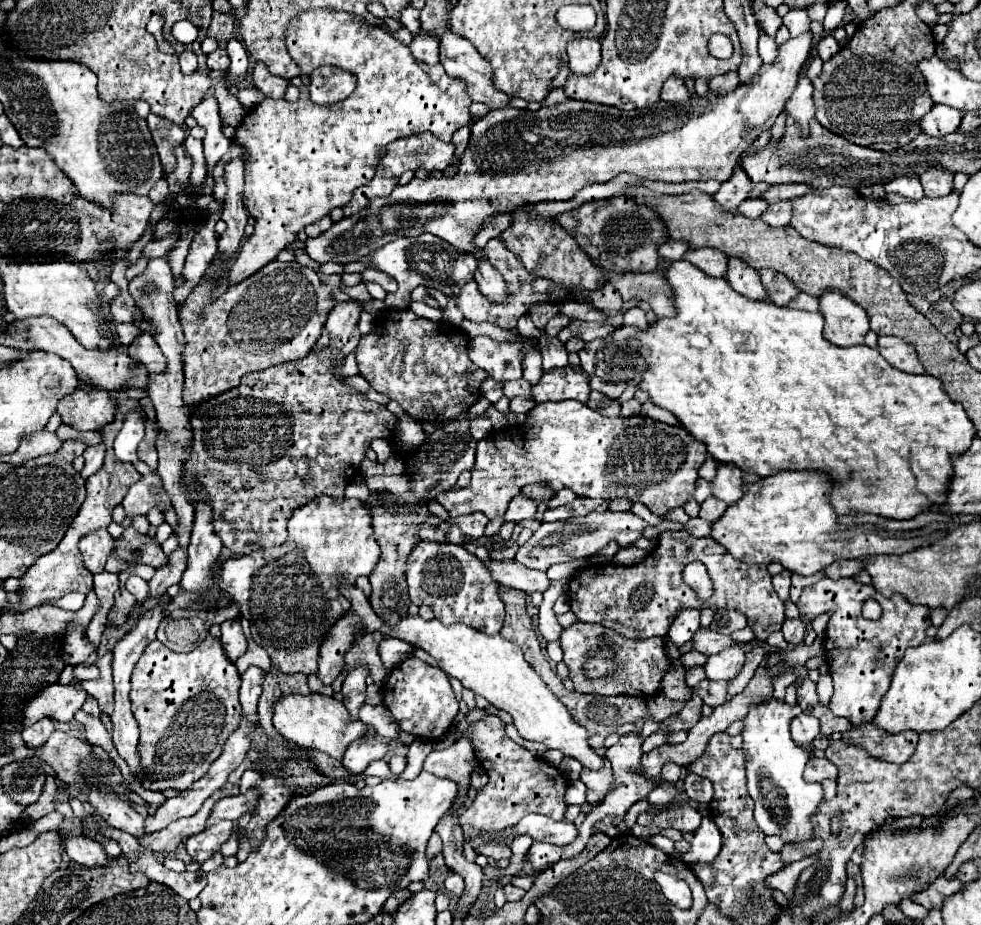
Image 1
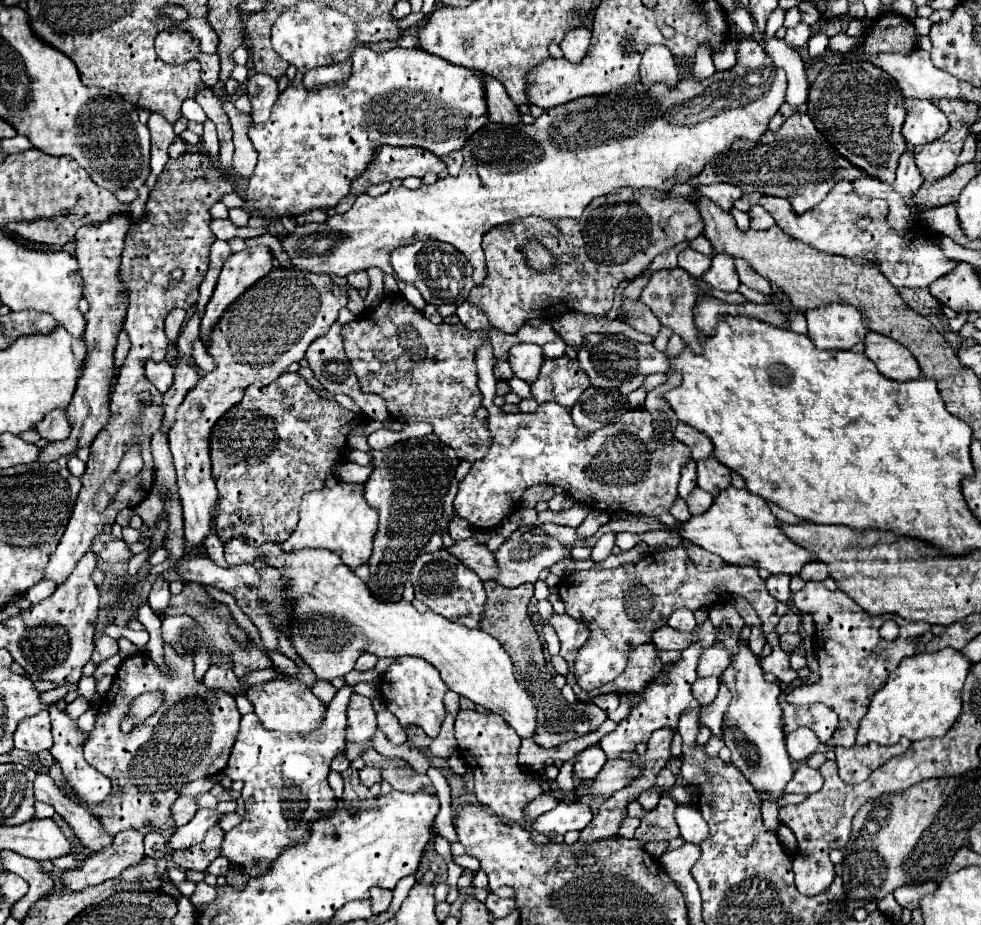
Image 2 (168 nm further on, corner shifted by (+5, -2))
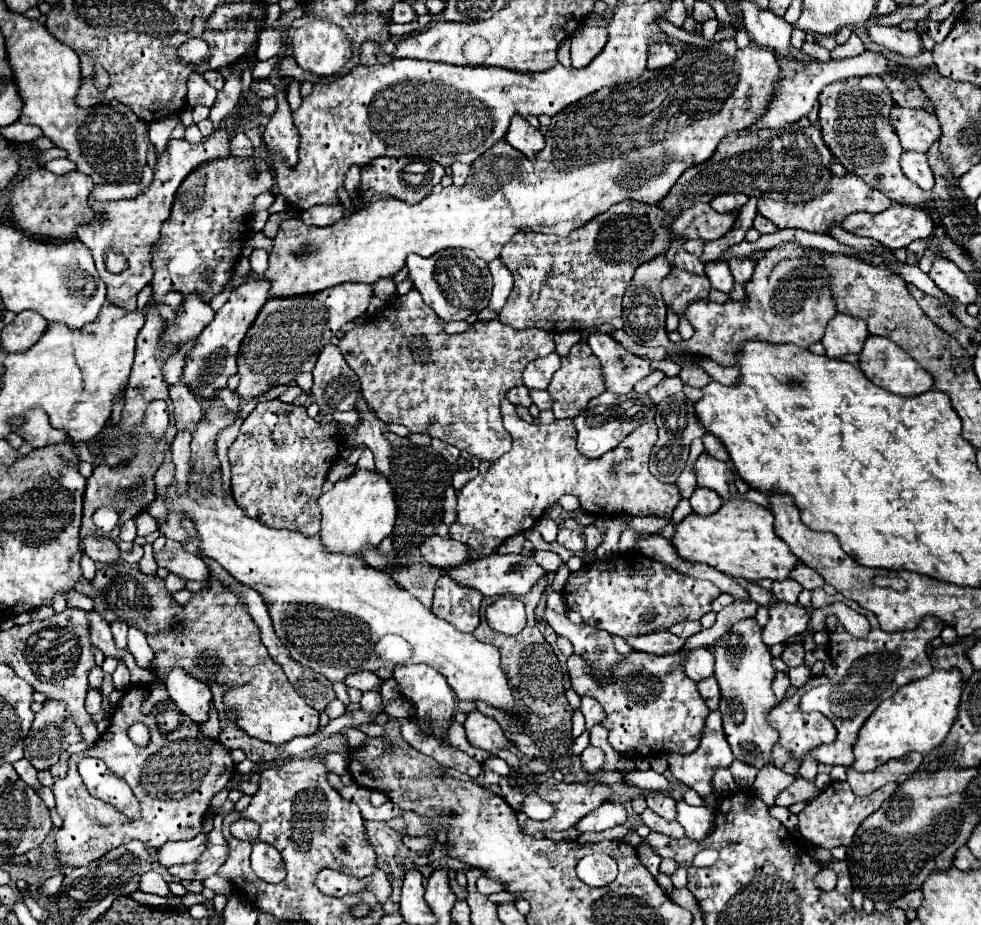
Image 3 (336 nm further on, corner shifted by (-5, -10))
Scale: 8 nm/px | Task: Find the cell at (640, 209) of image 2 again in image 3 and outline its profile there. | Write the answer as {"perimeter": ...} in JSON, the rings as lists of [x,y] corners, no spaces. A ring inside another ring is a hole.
{"perimeter":[[[623,201],[591,219],[591,223],[571,231],[567,237],[533,231],[515,233],[499,255],[515,279],[499,321],[513,329],[541,327],[543,331],[581,331],[603,323],[623,329],[621,299],[635,269],[667,253],[673,241],[715,241],[723,237],[733,227],[735,215],[721,215],[709,203],[695,203],[689,209],[679,209],[671,225],[665,219],[667,213],[659,205],[651,207],[639,201]]]}

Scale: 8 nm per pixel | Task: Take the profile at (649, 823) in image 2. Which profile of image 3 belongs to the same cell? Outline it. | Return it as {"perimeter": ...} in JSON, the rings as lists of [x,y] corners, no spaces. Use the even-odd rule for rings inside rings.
{"perimeter":[[[649,793],[645,799],[647,799],[647,807],[649,809],[653,809],[655,813],[659,813],[667,821],[675,821],[677,807],[675,807],[673,797],[663,795],[663,793]]]}

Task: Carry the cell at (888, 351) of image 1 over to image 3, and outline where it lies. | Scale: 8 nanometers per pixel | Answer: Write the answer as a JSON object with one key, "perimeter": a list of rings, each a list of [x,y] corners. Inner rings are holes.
{"perimeter":[[[869,335],[863,351],[861,351],[861,365],[859,369],[879,387],[901,395],[901,397],[913,397],[919,393],[925,393],[929,389],[933,389],[933,379],[931,375],[919,365],[915,363],[901,347],[897,347],[895,343],[891,343],[885,337],[877,337],[877,335]]]}

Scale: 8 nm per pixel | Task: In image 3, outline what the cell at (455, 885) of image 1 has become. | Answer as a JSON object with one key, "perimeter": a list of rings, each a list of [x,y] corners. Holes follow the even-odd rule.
{"perimeter":[[[479,877],[479,879],[477,879],[477,891],[479,891],[481,895],[499,893],[499,891],[503,891],[503,883],[495,883],[493,879],[487,879],[487,877]]]}

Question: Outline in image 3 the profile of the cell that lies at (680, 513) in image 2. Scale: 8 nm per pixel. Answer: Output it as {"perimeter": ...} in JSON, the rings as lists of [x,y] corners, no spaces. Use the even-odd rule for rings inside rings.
{"perimeter":[[[681,499],[681,503],[675,507],[675,511],[673,511],[673,525],[679,525],[687,515],[691,515],[693,513],[693,509],[691,509],[691,505],[689,505],[689,499]]]}

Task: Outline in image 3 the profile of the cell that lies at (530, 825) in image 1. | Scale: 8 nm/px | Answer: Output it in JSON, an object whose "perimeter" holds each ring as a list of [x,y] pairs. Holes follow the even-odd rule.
{"perimeter":[[[603,803],[599,809],[591,811],[583,819],[579,819],[575,823],[575,829],[579,833],[605,831],[609,827],[615,827],[615,825],[625,823],[625,819],[627,819],[627,811],[621,805],[617,805],[617,803]]]}

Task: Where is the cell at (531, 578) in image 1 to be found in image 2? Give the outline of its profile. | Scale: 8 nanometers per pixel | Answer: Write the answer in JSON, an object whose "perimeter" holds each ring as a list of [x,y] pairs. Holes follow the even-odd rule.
{"perimeter":[[[475,537],[455,541],[453,547],[447,549],[455,559],[459,559],[465,567],[475,571],[483,581],[493,581],[499,575],[497,563],[493,553],[487,549],[487,545],[479,543]]]}

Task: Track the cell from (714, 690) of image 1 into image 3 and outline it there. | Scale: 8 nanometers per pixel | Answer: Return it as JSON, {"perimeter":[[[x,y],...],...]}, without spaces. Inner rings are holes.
{"perimeter":[[[711,677],[711,679],[703,679],[699,685],[699,693],[703,695],[707,707],[713,711],[719,707],[719,701],[721,701],[721,691],[719,691],[719,685],[717,685],[717,679]]]}

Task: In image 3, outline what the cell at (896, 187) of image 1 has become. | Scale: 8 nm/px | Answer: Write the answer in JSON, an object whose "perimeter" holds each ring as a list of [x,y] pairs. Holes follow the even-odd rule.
{"perimeter":[[[905,151],[903,159],[901,159],[901,169],[923,191],[931,191],[933,189],[935,179],[933,179],[933,171],[931,171],[931,167],[927,163],[927,155],[925,153]]]}

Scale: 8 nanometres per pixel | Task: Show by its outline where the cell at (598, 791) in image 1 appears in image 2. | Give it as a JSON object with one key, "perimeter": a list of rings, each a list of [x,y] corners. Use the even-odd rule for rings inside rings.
{"perimeter":[[[591,745],[591,747],[587,747],[585,751],[581,751],[577,755],[573,771],[581,781],[593,781],[597,777],[597,773],[601,771],[601,767],[605,765],[605,761],[607,761],[607,757],[601,751],[601,747]]]}

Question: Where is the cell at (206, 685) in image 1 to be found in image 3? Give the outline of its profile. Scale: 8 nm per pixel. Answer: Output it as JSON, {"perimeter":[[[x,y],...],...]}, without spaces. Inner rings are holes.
{"perimeter":[[[131,685],[127,689],[127,693],[123,695],[123,719],[109,719],[109,727],[107,731],[97,739],[95,747],[91,747],[87,751],[87,755],[101,759],[109,771],[113,771],[115,777],[127,781],[127,785],[133,789],[137,801],[141,803],[141,817],[139,819],[129,819],[125,817],[121,811],[117,811],[115,807],[91,797],[87,793],[87,787],[81,781],[81,775],[77,773],[77,763],[81,759],[81,755],[71,755],[69,757],[69,773],[65,779],[55,781],[53,785],[53,793],[55,793],[55,801],[57,801],[57,813],[63,819],[63,827],[57,831],[55,841],[57,841],[57,851],[59,851],[59,863],[61,865],[71,865],[71,867],[79,867],[91,861],[101,859],[109,849],[115,849],[123,843],[129,843],[131,839],[139,839],[143,841],[147,847],[163,847],[169,841],[187,841],[193,839],[203,825],[203,815],[209,807],[209,801],[215,793],[219,793],[221,789],[225,789],[225,785],[235,777],[235,763],[231,759],[231,751],[227,747],[223,747],[217,739],[209,739],[201,735],[201,725],[195,723],[193,719],[189,719],[187,715],[181,717],[181,725],[171,731],[171,733],[159,733],[157,727],[157,709],[177,709],[177,705],[171,699],[159,701],[151,713],[143,713],[141,705],[143,701],[149,699],[149,689],[145,685]],[[135,721],[143,721],[149,729],[151,729],[151,743],[147,747],[135,747],[129,737],[127,737],[127,729],[131,723]]]}

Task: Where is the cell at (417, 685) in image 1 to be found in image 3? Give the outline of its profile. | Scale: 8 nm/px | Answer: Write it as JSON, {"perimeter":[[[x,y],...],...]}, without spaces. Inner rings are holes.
{"perimeter":[[[403,665],[403,667],[395,667],[393,671],[393,679],[401,685],[401,693],[405,699],[411,701],[411,705],[415,707],[415,721],[429,721],[435,723],[437,729],[445,731],[449,727],[449,721],[457,709],[457,699],[453,689],[449,687],[447,679],[435,671],[429,665]]]}

